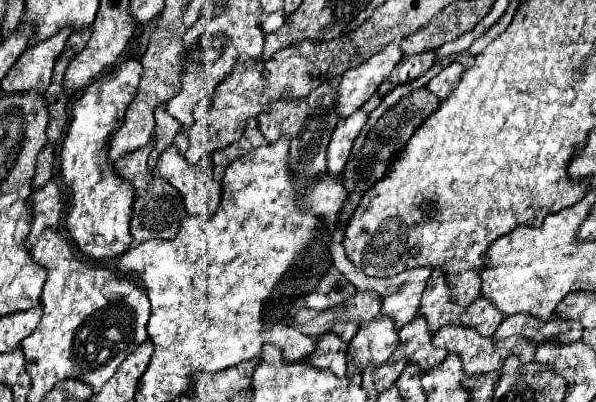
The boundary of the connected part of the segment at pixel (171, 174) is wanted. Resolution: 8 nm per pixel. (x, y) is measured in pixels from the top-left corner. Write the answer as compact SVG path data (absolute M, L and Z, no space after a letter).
M172 147L172 151L168 151L168 155L158 159L158 163L154 167L154 175L158 179L170 183L182 195L186 216L199 216L200 225L216 213L220 195L222 195L222 185L212 177L212 161L210 159L204 159L198 165L188 165L188 163L184 163L182 155L178 155L176 147Z

